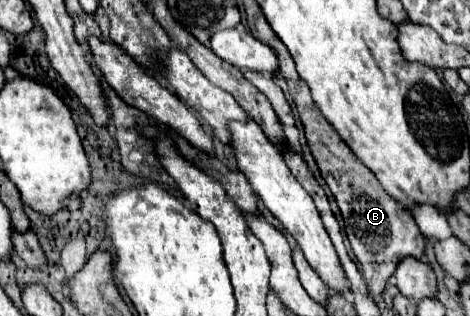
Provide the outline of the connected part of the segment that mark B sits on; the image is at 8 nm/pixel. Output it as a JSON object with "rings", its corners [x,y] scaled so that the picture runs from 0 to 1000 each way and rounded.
{"rings":[[[647,259],[630,272],[630,348],[647,392],[655,468],[681,532],[685,563],[694,570],[711,633],[732,690],[732,728],[745,759],[749,797],[762,816],[770,848],[770,873],[783,905],[787,943],[813,930],[821,886],[838,867],[843,835],[864,816],[898,816],[902,804],[902,747],[894,741],[872,665],[864,665],[843,627],[821,614],[796,551],[749,487],[749,475],[732,456],[719,418],[694,386],[694,373],[672,342],[660,285]]]}

